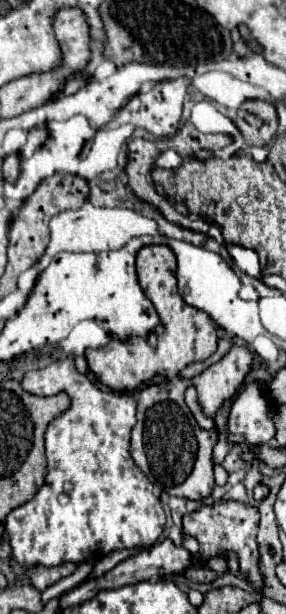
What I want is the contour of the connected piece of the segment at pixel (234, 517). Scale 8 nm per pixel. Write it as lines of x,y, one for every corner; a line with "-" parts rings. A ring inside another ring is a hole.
226,501
226,503
214,503
214,505
202,505
194,513
188,513
184,517
184,533
192,535
200,543
200,559
214,557
214,555
226,555
230,549
238,553
242,571
250,577
252,585
256,587
256,595
260,597
262,589
262,575
258,571
258,543
256,543
256,531
258,531
258,511
254,507

